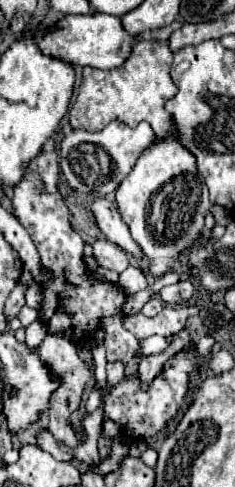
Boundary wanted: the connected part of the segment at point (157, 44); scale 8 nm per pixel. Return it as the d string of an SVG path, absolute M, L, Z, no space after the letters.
M142 38L138 46L134 46L134 54L124 62L122 68L98 70L86 66L76 102L70 108L72 128L100 130L112 120L120 120L128 126L138 126L138 122L146 120L152 126L156 140L164 138L174 124L172 114L164 106L166 100L174 98L178 92L178 86L170 78L170 64L172 50L168 46L168 40Z

